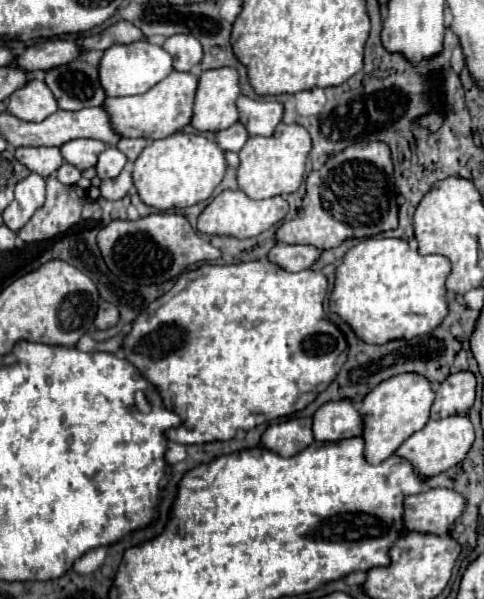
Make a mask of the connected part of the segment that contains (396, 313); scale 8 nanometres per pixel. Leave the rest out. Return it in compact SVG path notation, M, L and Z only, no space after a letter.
M363 239L345 253L343 263L337 267L329 309L345 319L365 343L383 345L393 339L413 339L417 335L427 335L447 317L449 291L445 287L445 279L449 277L449 271L451 263L445 259L445 255L421 255L405 239Z

